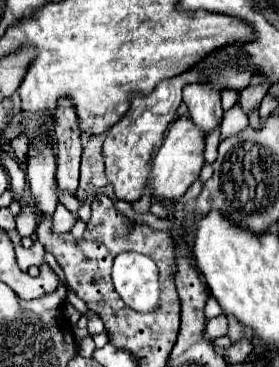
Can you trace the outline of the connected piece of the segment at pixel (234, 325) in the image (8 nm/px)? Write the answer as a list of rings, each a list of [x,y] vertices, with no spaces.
[[[235,316],[229,318],[229,338],[233,342],[239,342],[241,338],[253,338],[253,330],[251,328],[245,328]]]

